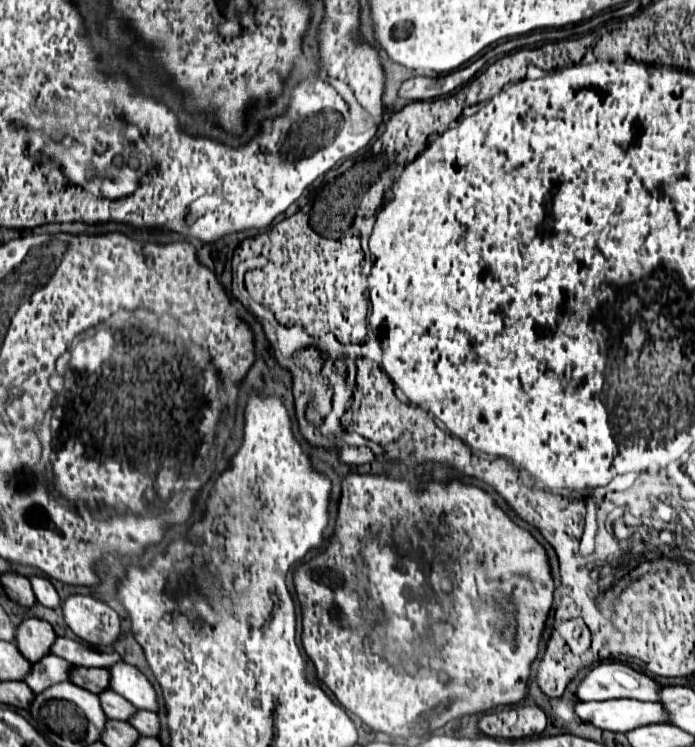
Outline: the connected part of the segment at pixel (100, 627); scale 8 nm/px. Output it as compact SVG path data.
M71 595L63 603L65 623L71 631L95 647L111 645L121 631L119 615L105 603L85 597L85 595Z

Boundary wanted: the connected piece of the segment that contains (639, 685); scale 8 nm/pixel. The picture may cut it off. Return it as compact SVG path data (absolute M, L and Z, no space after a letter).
M603 661L595 665L589 675L579 683L577 697L581 701L607 701L607 699L639 699L659 701L661 683L643 671L635 671L619 661Z

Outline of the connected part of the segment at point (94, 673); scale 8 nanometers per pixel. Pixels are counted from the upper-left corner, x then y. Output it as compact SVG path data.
M75 667L71 673L71 681L87 691L93 693L103 693L105 689L109 689L109 671L107 669L87 669L87 667Z

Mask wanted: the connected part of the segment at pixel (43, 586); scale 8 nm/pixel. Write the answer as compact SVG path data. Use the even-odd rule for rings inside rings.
M31 577L31 587L33 587L33 591L35 591L37 601L39 601L43 607L57 609L57 607L61 605L59 595L57 595L57 591L55 591L55 587L51 585L49 579L43 579L43 577Z

